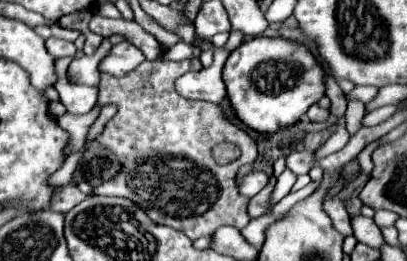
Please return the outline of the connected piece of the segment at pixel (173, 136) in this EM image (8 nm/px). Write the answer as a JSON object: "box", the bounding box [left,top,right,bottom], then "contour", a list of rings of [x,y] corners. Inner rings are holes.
{"box":[94,57,256,241],"contour":[[[160,57],[156,61],[144,61],[120,79],[100,75],[98,83],[98,103],[116,103],[118,113],[106,123],[106,129],[96,141],[118,155],[122,169],[114,179],[98,185],[94,193],[130,199],[154,223],[178,229],[192,241],[212,237],[224,225],[236,229],[248,225],[248,199],[238,193],[234,175],[238,167],[252,163],[256,155],[256,143],[240,127],[228,123],[218,105],[184,99],[174,89],[174,81],[180,75],[200,69],[200,61],[172,63]],[[222,141],[234,143],[240,149],[236,161],[226,165],[214,163],[212,149]]]}

